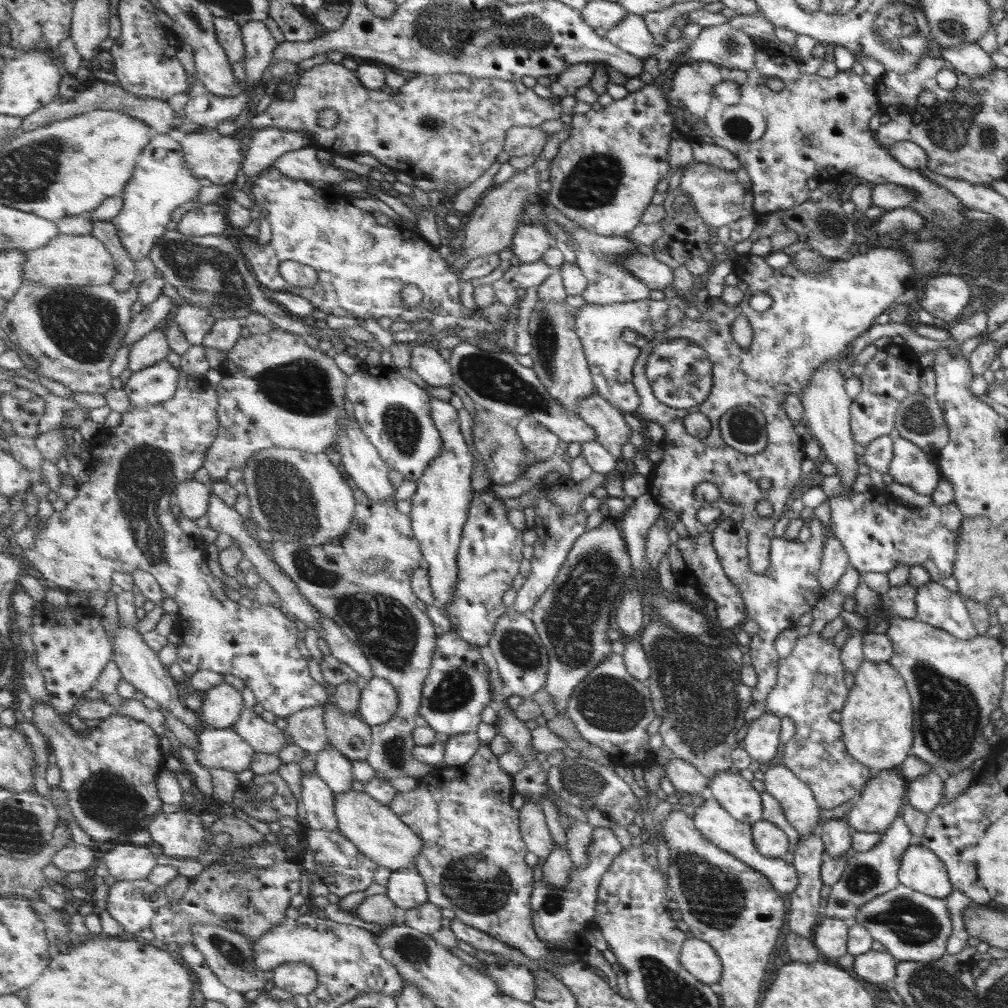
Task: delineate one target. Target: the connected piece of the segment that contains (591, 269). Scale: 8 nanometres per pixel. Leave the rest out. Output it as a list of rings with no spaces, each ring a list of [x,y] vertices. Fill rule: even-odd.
[[[555,210],[554,214],[556,220],[564,225],[566,231],[568,231],[573,239],[577,242],[577,248],[574,248],[578,256],[578,264],[582,267],[584,274],[589,278],[589,287],[584,294],[585,300],[590,304],[616,304],[617,302],[632,302],[636,300],[646,300],[650,298],[653,288],[650,288],[643,280],[640,280],[639,276],[635,275],[635,272],[629,270],[623,264],[623,258],[629,257],[634,253],[642,253],[646,255],[647,252],[643,252],[643,248],[631,239],[631,232],[622,236],[602,236],[598,232],[590,232],[587,228],[584,228],[582,224],[578,224],[575,220],[572,220],[570,216],[566,216],[561,210]]]

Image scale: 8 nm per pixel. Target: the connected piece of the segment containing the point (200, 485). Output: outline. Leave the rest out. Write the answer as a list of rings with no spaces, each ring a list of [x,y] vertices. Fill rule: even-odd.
[[[185,480],[176,490],[182,514],[195,520],[208,515],[212,491],[211,483]]]

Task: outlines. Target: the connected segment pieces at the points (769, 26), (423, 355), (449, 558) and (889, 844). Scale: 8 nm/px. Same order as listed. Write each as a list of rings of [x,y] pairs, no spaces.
[[[756,11],[752,14],[738,14],[736,17],[730,18],[728,24],[732,28],[737,28],[747,34],[749,37],[754,37],[762,40],[771,50],[777,50],[786,57],[799,63],[803,61],[798,56],[798,50],[794,47],[783,44],[775,35],[775,26],[760,12]]]
[[[414,345],[411,368],[432,386],[452,388],[457,385],[455,378],[458,373],[451,365],[451,361],[445,360],[436,348]]]
[[[433,399],[432,414],[436,426],[443,433],[446,448],[418,481],[418,488],[412,497],[413,525],[416,537],[423,546],[424,558],[430,564],[429,574],[432,588],[438,600],[438,606],[452,608],[456,606],[456,592],[460,588],[459,556],[462,548],[465,528],[471,515],[476,491],[472,487],[472,476],[476,458],[472,455],[472,447],[460,426],[458,408],[447,400]]]
[[[898,815],[893,823],[883,831],[880,842],[874,848],[866,852],[854,851],[844,872],[830,888],[827,904],[822,908],[823,916],[842,919],[851,923],[855,917],[855,910],[859,910],[864,903],[900,885],[899,860],[904,851],[912,844],[912,841],[913,836],[904,817]]]

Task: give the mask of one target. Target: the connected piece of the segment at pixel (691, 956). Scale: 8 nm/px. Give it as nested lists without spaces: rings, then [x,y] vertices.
[[[690,937],[682,951],[684,966],[694,976],[699,977],[704,984],[715,986],[720,982],[723,976],[723,963],[708,941]]]

